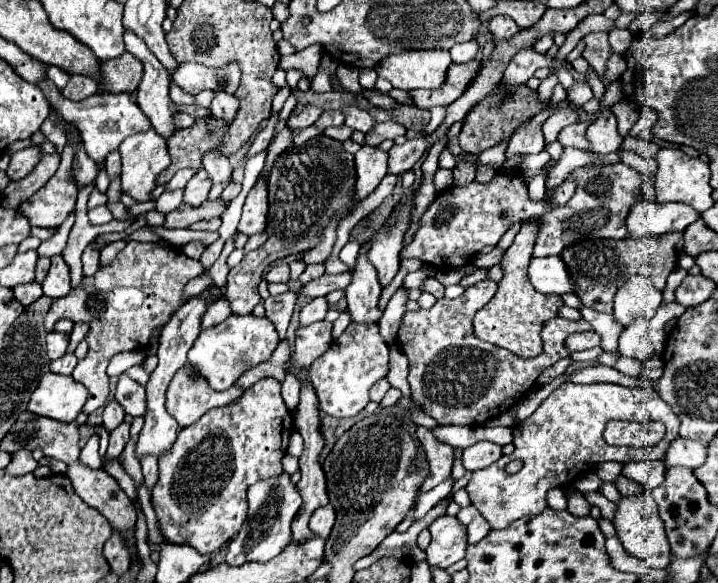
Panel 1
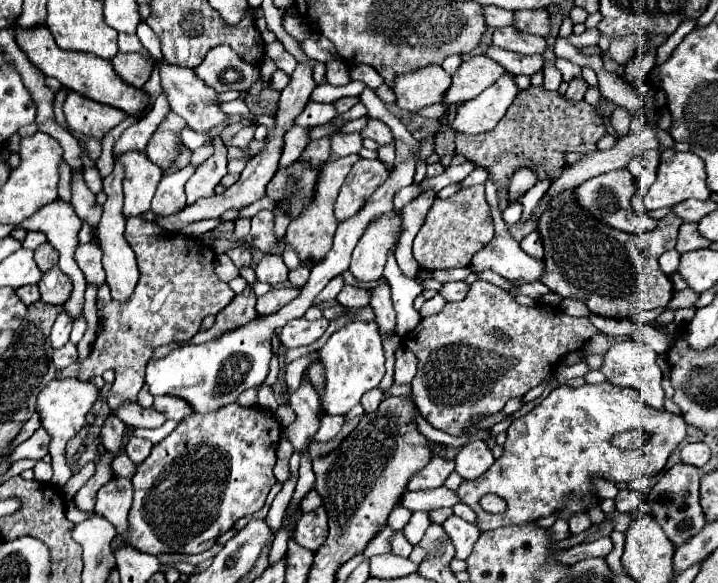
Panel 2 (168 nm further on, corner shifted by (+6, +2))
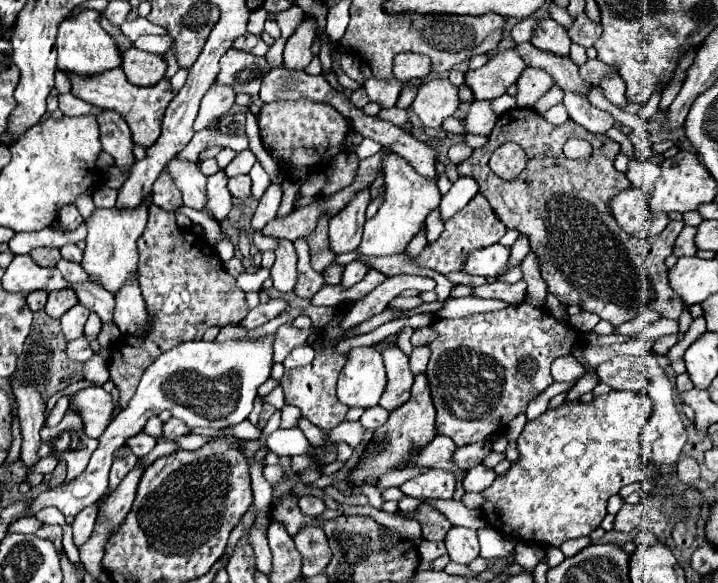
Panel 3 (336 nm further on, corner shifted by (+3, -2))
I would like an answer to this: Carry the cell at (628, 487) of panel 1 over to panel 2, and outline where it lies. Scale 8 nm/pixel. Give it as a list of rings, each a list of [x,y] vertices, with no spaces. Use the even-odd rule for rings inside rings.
[[[620,490],[616,496],[616,510],[632,514],[640,506],[640,502],[642,502],[642,498],[636,490]]]

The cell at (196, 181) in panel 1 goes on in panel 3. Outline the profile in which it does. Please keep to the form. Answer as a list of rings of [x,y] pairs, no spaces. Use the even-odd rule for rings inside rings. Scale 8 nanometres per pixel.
[[[223,170],[207,178],[207,204],[205,210],[213,212],[217,220],[223,220],[231,210],[231,192],[227,190],[227,174]]]

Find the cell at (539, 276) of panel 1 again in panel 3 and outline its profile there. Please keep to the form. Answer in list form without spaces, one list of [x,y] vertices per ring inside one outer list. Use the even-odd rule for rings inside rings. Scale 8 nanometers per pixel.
[[[493,244],[489,248],[475,250],[467,256],[465,272],[485,278],[497,278],[505,272],[509,264],[509,256],[511,256],[511,248],[503,244]]]

